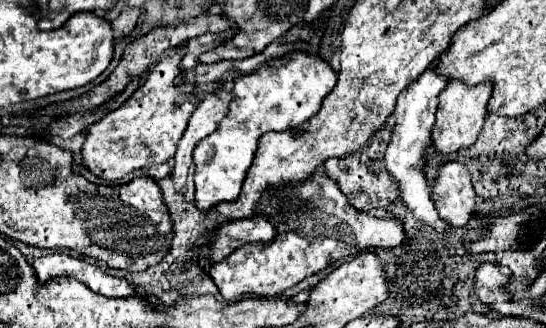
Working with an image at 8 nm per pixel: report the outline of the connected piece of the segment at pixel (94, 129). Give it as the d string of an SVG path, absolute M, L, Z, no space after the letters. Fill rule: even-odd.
M177 48L173 50L173 54L165 56L159 64L153 66L143 86L125 104L89 126L85 142L81 146L81 156L83 166L87 166L95 176L115 182L133 170L163 164L175 156L177 142L187 128L189 116L197 108L197 98L193 98L195 84L173 84L173 80L181 74L179 62L183 54L185 48ZM181 94L187 94L187 100L181 106L175 106L175 100Z

